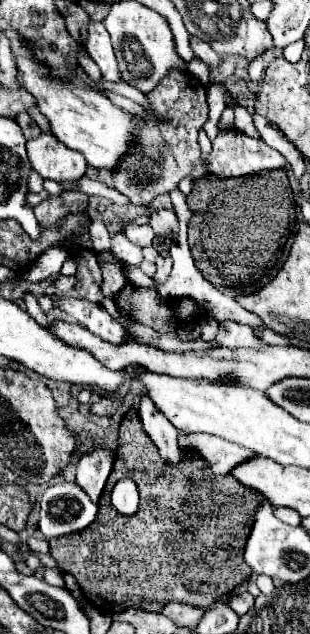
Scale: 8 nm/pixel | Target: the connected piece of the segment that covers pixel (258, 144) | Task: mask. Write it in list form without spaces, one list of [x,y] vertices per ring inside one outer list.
[[[226,132],[226,134],[218,134],[216,140],[212,142],[212,154],[206,162],[208,172],[220,178],[238,178],[238,176],[246,176],[246,174],[256,174],[256,172],[266,172],[266,170],[278,170],[278,168],[286,168],[290,170],[288,160],[274,148],[266,146],[262,140],[250,138],[242,132]]]

